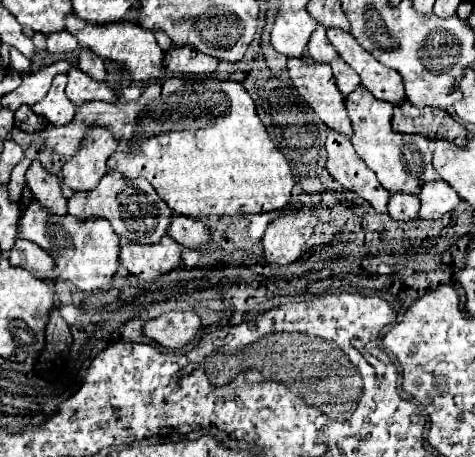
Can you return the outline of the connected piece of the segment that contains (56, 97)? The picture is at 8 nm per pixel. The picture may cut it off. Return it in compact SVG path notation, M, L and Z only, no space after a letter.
M58 74L54 80L52 80L52 86L48 90L48 94L36 102L32 106L32 110L38 114L38 116L44 116L50 124L68 124L72 118L74 118L74 104L66 98L66 74Z

